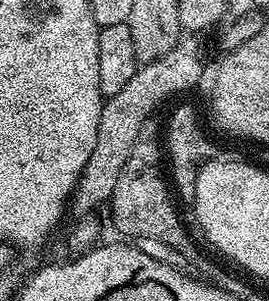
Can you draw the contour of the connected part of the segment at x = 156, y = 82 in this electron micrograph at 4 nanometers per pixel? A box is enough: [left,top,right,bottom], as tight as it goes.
[71,37,205,217]

